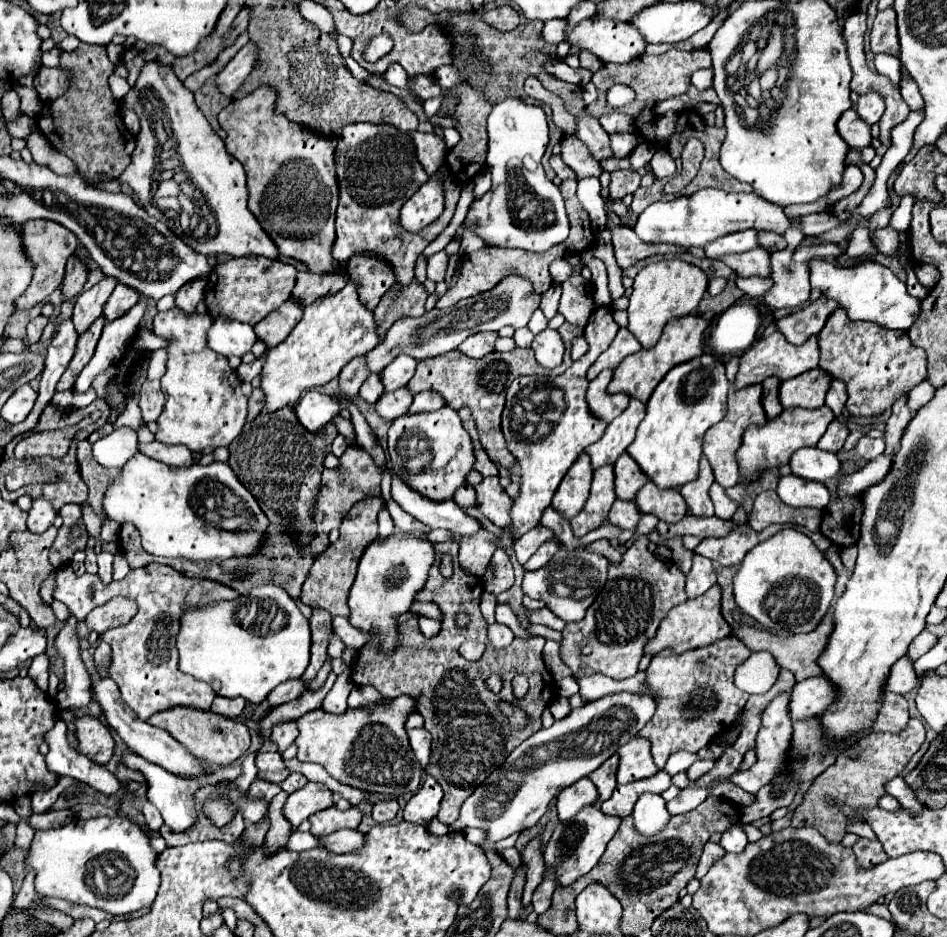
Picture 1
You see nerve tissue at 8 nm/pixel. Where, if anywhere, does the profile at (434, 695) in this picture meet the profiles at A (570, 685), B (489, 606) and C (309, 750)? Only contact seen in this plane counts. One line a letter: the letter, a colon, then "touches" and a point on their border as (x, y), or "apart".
A: touches (555, 687)
B: touches (480, 608)
C: touches (405, 693)

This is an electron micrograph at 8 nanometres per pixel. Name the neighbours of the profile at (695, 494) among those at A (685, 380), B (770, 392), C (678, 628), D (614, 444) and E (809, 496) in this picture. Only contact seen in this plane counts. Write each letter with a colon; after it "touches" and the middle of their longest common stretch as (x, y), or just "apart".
A: touches (696, 476)
B: apart
C: apart
D: apart
E: apart

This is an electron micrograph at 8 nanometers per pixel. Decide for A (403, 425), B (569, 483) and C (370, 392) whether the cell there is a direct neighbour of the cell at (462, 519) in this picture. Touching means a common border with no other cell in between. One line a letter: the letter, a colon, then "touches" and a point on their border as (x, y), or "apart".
A: touches (424, 496)
B: apart
C: apart

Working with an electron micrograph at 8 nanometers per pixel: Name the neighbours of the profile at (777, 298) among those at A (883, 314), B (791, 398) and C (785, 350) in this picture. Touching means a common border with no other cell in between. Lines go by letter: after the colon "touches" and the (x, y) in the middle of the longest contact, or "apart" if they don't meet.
A: touches (808, 278)
B: apart
C: apart

